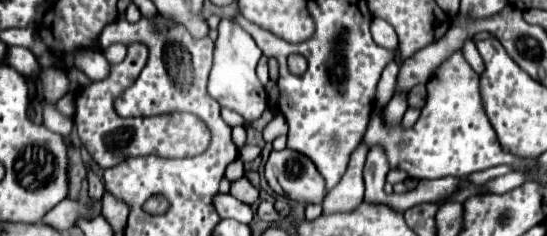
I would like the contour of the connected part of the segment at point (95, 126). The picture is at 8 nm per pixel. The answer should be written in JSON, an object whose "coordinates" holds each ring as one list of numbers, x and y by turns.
{"coordinates":[[133,42,127,50,127,56,119,64,109,66,109,76,105,80,95,80,89,86,81,88,75,94,75,128,79,138,87,146,91,160,99,164,103,170,117,166,119,162,131,156,145,156,155,154,163,158,185,158,201,154,209,146,209,128,201,118,189,112,171,112,153,118,119,118,113,110,113,100,127,88,143,66,147,64,147,46,141,42]]}

